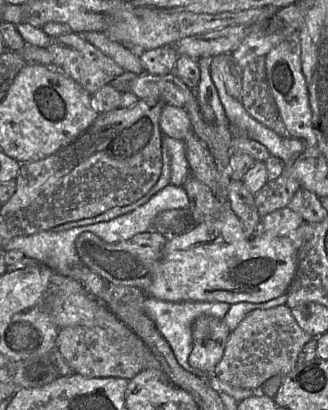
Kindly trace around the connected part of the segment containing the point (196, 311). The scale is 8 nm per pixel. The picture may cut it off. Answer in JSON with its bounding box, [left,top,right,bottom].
[144,296,230,378]

